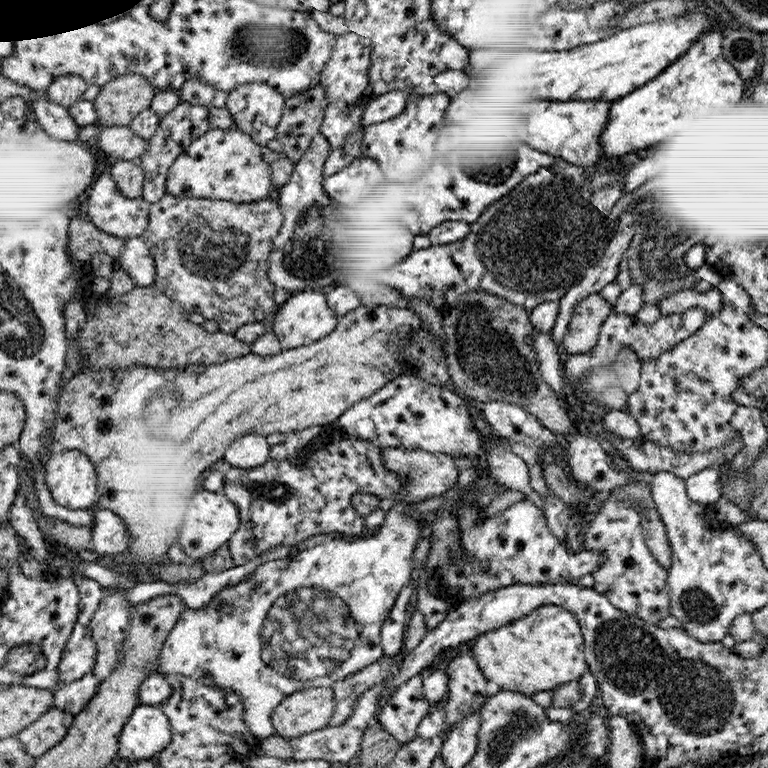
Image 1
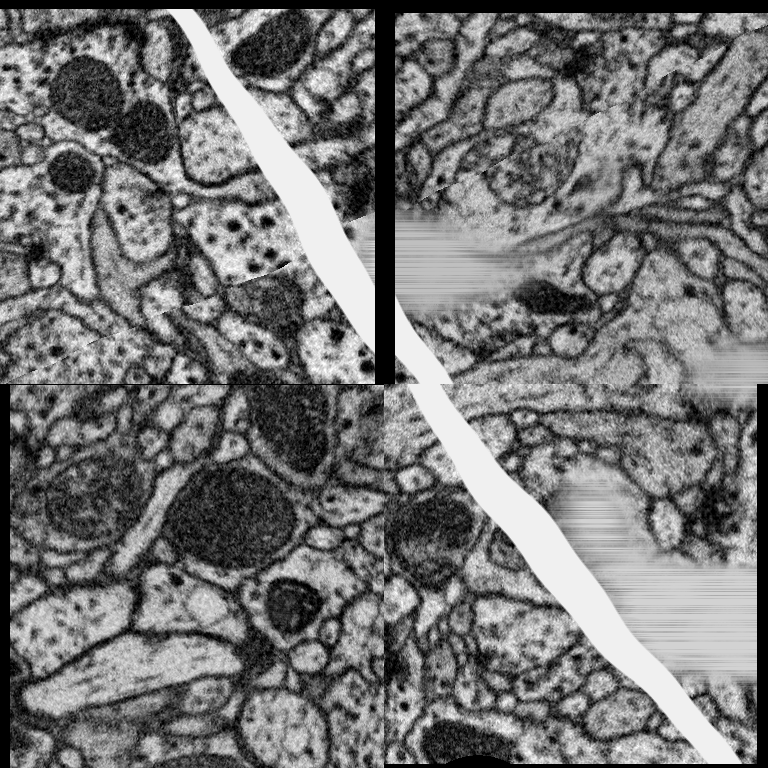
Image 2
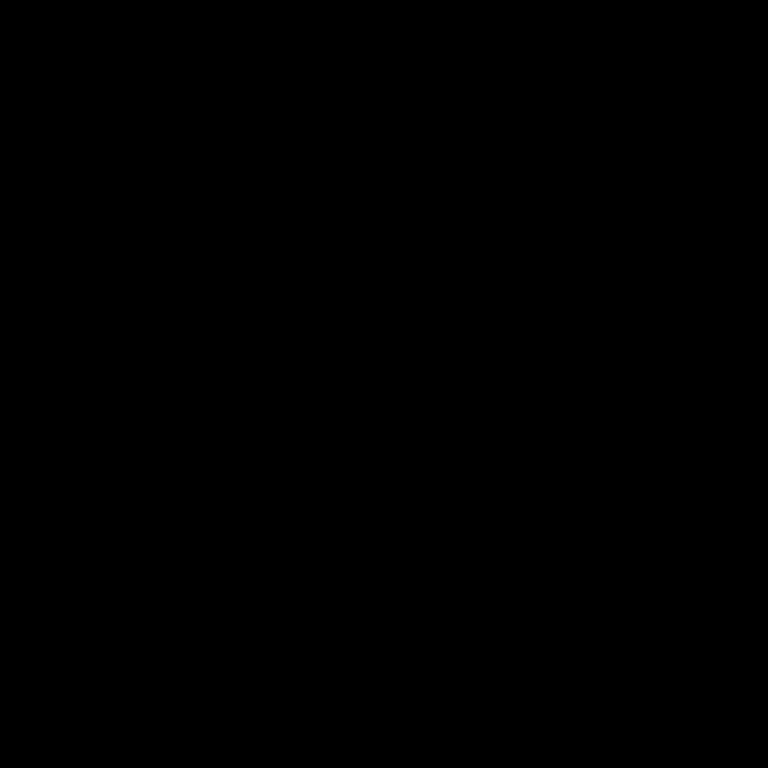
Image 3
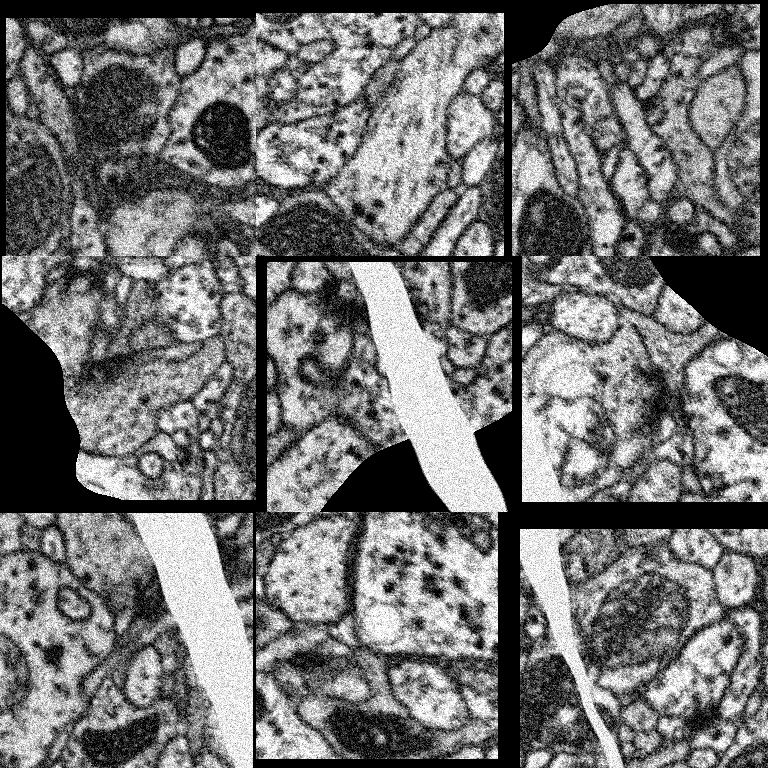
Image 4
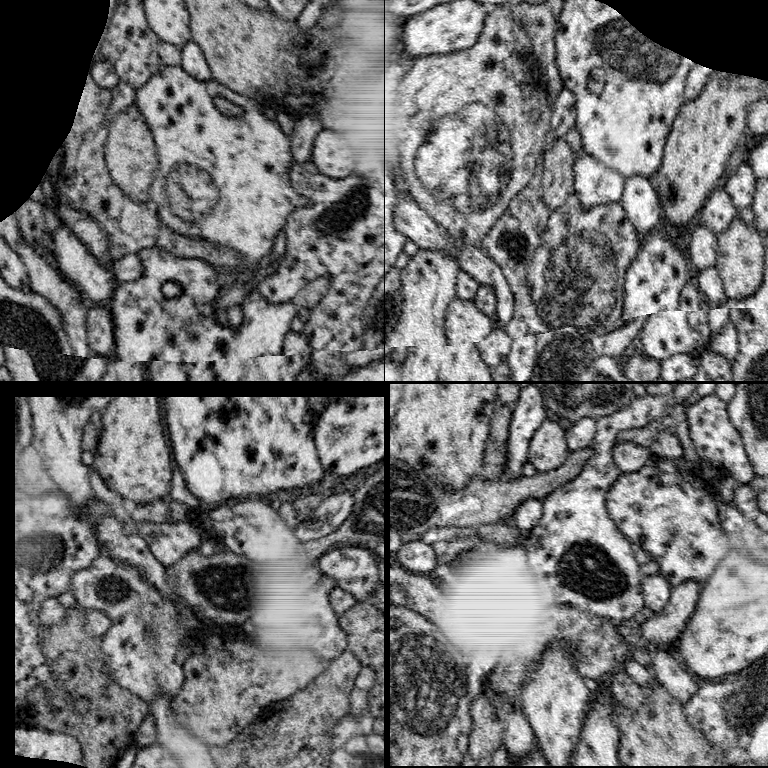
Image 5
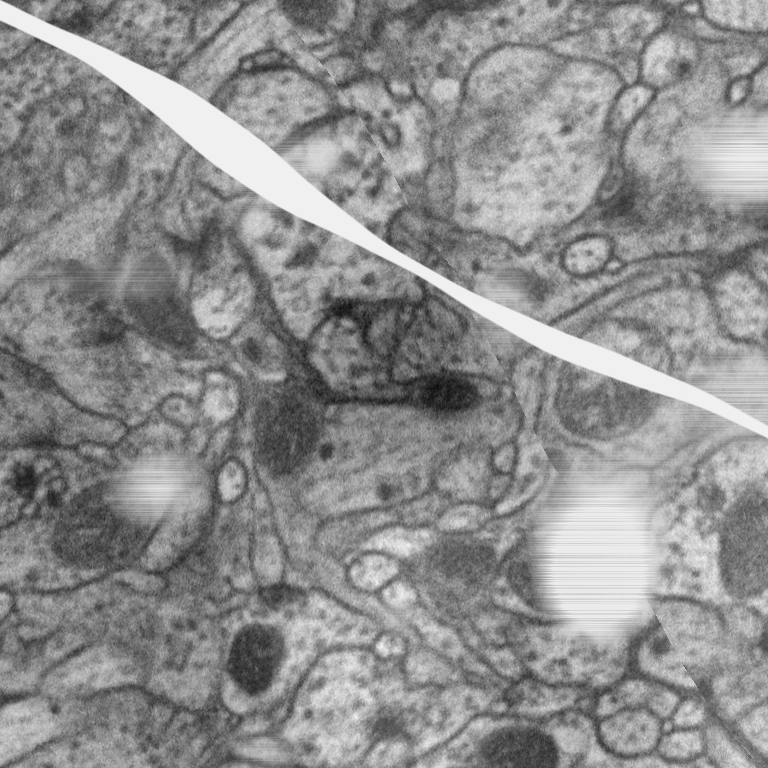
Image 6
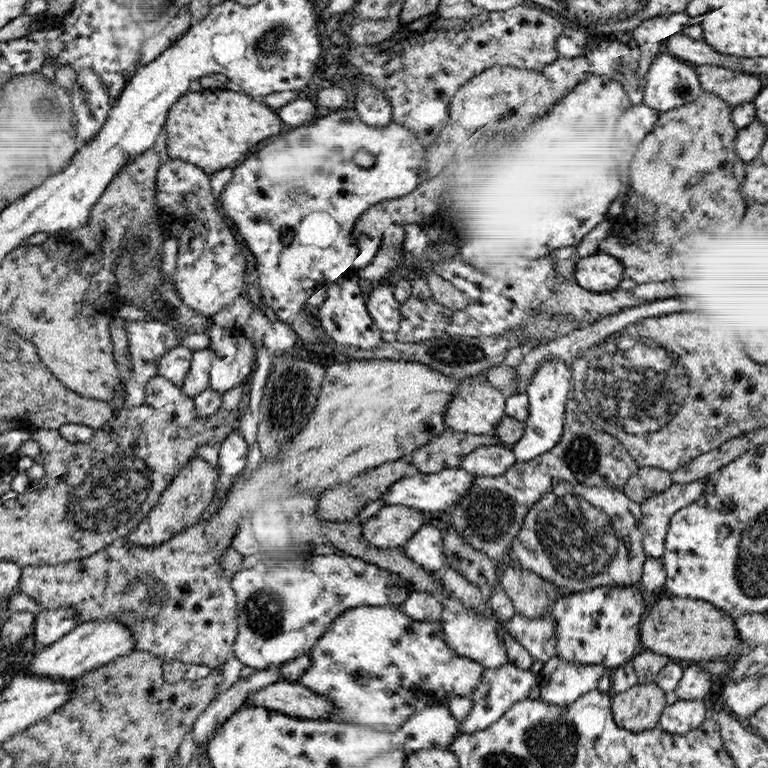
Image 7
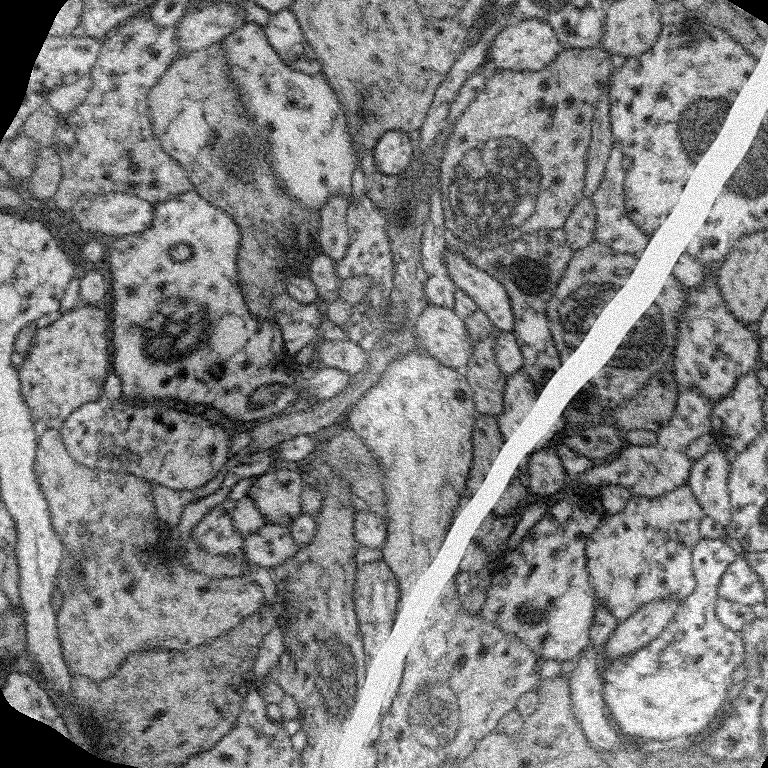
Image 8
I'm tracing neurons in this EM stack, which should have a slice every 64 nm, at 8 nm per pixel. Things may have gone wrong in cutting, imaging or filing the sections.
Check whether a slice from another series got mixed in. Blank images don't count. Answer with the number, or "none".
none

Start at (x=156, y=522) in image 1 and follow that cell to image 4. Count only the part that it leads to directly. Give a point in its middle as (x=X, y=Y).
(x=579, y=414)

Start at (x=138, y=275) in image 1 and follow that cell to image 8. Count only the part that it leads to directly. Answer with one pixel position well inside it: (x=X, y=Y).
(x=613, y=228)

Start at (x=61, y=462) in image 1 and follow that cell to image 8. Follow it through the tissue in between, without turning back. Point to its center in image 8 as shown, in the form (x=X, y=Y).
(x=531, y=44)

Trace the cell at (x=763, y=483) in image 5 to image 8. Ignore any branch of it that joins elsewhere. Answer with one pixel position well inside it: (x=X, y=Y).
(x=738, y=584)

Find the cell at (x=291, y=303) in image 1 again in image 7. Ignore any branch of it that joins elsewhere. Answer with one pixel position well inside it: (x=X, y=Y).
(x=479, y=406)

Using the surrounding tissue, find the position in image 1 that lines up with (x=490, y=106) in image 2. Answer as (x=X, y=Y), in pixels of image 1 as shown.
(x=329, y=706)

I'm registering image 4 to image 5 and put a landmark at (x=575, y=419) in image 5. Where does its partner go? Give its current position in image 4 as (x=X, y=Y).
(x=539, y=741)

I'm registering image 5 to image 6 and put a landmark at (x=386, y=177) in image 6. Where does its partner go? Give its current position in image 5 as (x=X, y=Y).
(x=178, y=318)

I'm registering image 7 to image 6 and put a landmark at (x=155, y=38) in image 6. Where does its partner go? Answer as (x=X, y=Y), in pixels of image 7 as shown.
(x=112, y=43)

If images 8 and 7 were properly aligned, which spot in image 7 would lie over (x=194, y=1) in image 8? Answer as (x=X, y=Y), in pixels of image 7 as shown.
(x=596, y=57)

